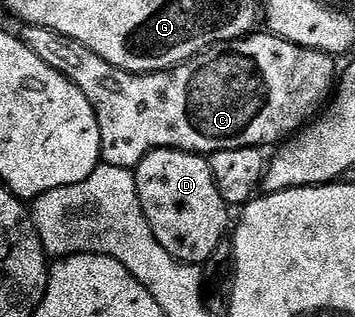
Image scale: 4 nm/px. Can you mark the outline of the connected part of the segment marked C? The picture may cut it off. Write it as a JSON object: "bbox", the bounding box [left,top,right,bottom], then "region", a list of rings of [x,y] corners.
{"bbox":[22,27,337,169],"region":[[[27,27],[22,32],[22,41],[43,62],[49,67],[53,67],[53,71],[68,77],[81,91],[81,95],[85,95],[85,99],[89,99],[89,103],[93,107],[93,115],[97,115],[97,127],[101,127],[101,151],[99,155],[102,164],[112,165],[113,167],[134,169],[136,165],[141,163],[141,159],[145,159],[145,155],[149,155],[155,149],[182,149],[184,153],[210,155],[217,151],[236,149],[237,147],[253,147],[257,149],[268,147],[267,145],[271,145],[270,147],[278,146],[286,141],[287,138],[295,136],[304,125],[308,124],[328,104],[329,98],[332,96],[333,90],[337,85],[337,69],[335,73],[336,58],[332,54],[313,51],[305,47],[297,47],[293,43],[289,43],[280,37],[275,37],[272,33],[266,31],[256,31],[251,36],[243,38],[242,41],[226,41],[220,45],[212,45],[210,49],[205,49],[195,57],[188,59],[184,65],[176,65],[173,69],[157,71],[156,73],[130,73],[124,69],[113,67],[105,59],[101,59],[101,55],[89,51],[81,43],[77,43],[65,35],[57,35],[57,31]]]}

